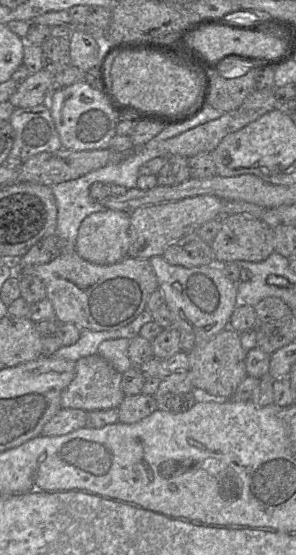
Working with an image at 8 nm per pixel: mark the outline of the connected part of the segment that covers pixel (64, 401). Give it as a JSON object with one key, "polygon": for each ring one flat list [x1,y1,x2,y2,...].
{"polygon":[[99,356,76,361,75,376,61,395,61,407,86,412,118,408,125,394,121,389,122,374]]}

